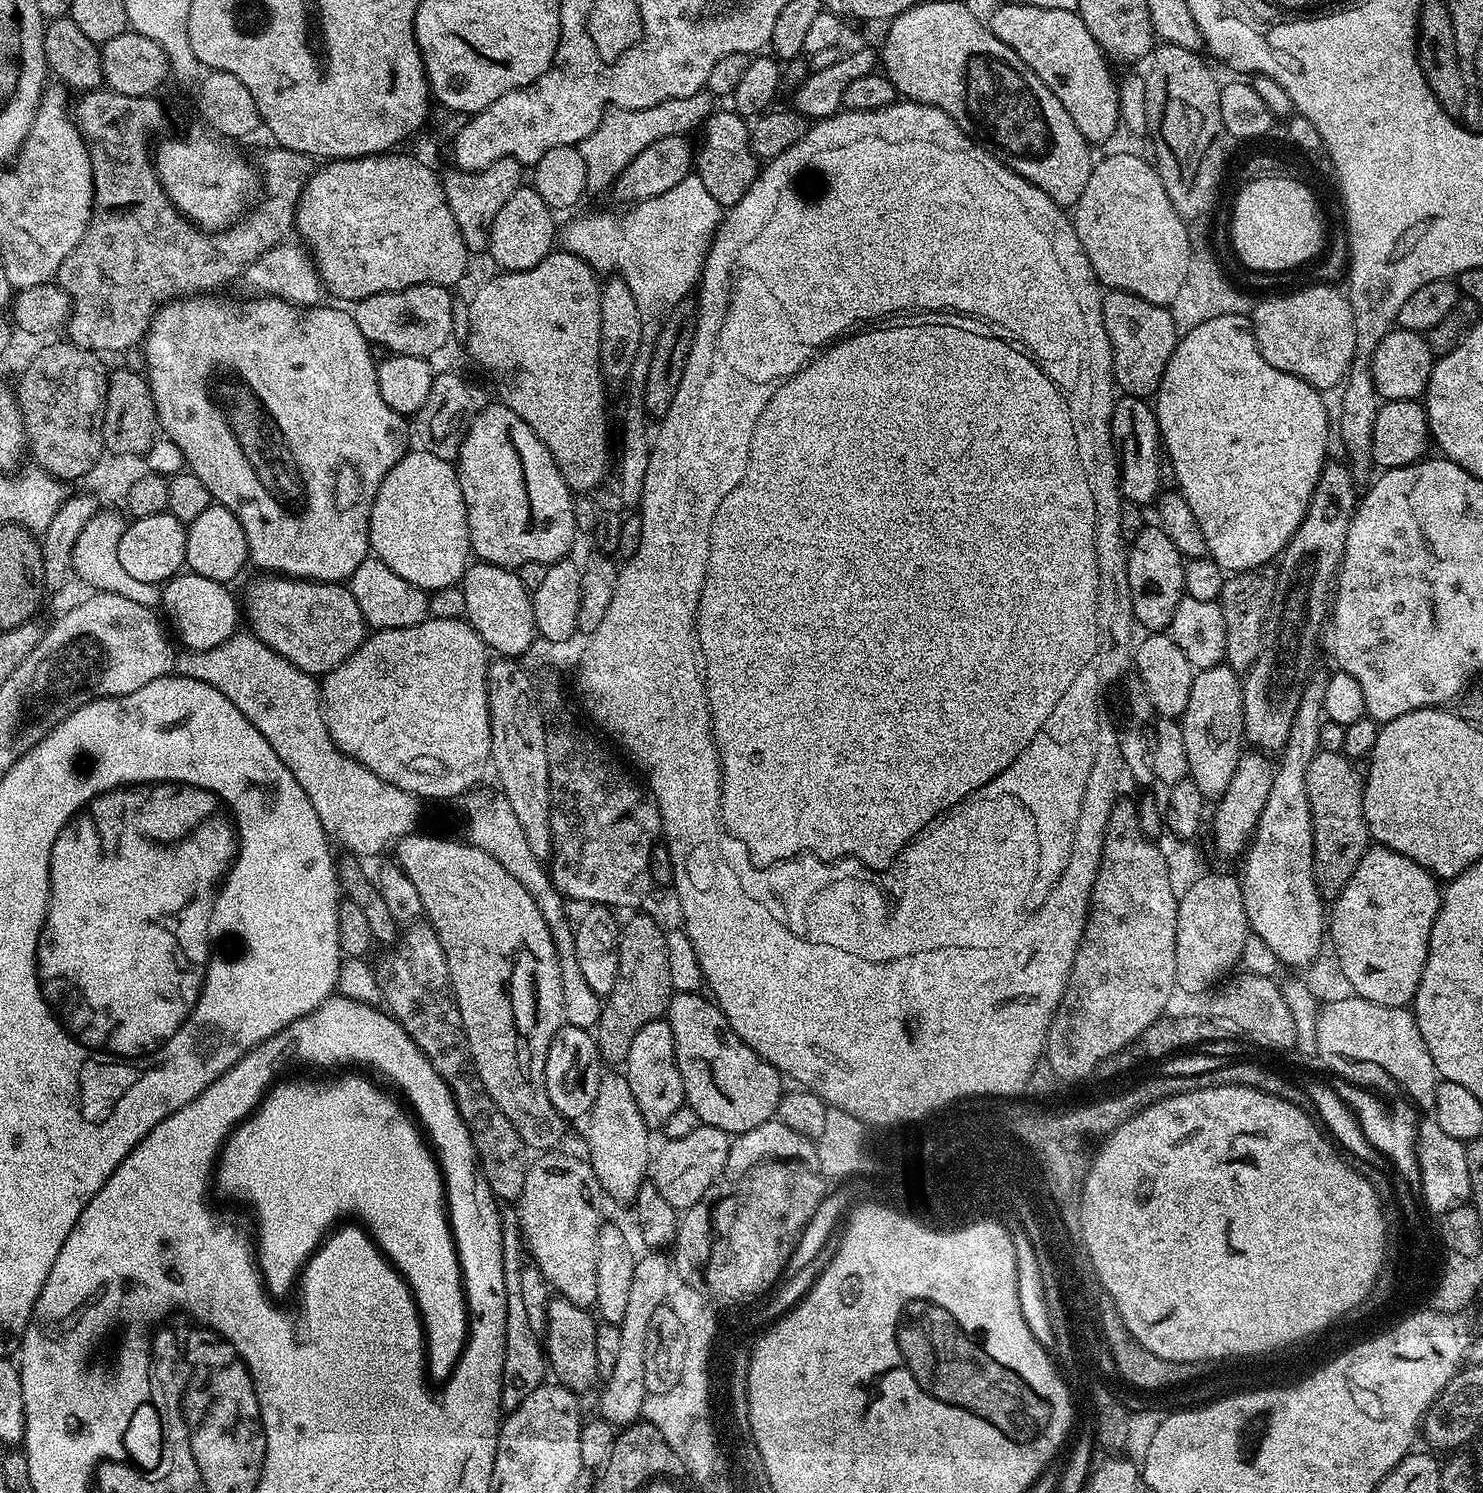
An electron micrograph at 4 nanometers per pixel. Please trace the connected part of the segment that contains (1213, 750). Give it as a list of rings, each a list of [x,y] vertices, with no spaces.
[[[1224,662],[1199,669],[1193,675],[1190,702],[1186,702],[1179,725],[1186,742],[1189,777],[1205,798],[1219,798],[1226,794],[1226,786],[1230,786],[1230,778],[1234,778],[1234,769],[1246,744],[1241,677]]]

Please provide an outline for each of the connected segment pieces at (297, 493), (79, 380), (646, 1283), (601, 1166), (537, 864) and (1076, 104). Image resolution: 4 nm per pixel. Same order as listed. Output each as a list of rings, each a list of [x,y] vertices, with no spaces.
[[[201,294],[173,300],[159,308],[152,319],[148,334],[142,341],[142,349],[144,364],[148,367],[146,379],[154,398],[159,427],[170,442],[178,444],[187,471],[202,478],[213,501],[240,518],[253,565],[256,563],[264,568],[260,570],[265,573],[293,576],[295,580],[321,580],[327,584],[351,581],[354,570],[358,570],[358,566],[362,566],[364,559],[370,555],[368,527],[378,486],[382,486],[382,478],[386,478],[388,471],[409,451],[409,425],[407,428],[405,417],[390,410],[382,399],[376,377],[377,361],[372,360],[373,349],[362,330],[358,330],[351,311],[291,304],[277,296],[257,295],[248,298],[252,300],[227,300],[220,295],[224,294]]]
[[[71,342],[48,344],[28,365],[20,376],[20,385],[15,385],[16,401],[24,419],[28,435],[26,445],[33,456],[35,467],[41,472],[55,476],[61,482],[84,478],[98,458],[106,451],[104,442],[104,396],[108,393],[108,372],[97,353],[79,348]]]
[[[648,1250],[645,1256],[641,1255],[634,1266],[634,1279],[630,1285],[630,1294],[626,1305],[626,1318],[622,1318],[619,1324],[622,1334],[622,1343],[619,1344],[622,1350],[618,1354],[618,1362],[614,1362],[614,1370],[603,1381],[604,1389],[600,1392],[600,1412],[603,1419],[617,1426],[627,1426],[637,1423],[645,1411],[644,1400],[649,1396],[646,1390],[646,1330],[650,1330],[650,1317],[654,1310],[665,1301],[667,1278],[670,1273],[670,1260],[663,1251]]]
[[[608,1070],[598,1082],[598,1094],[594,1106],[588,1111],[588,1153],[586,1159],[592,1165],[600,1183],[601,1193],[612,1200],[635,1201],[638,1190],[646,1183],[650,1172],[648,1135],[650,1129],[634,1102],[627,1075],[620,1070]]]
[[[479,787],[479,795],[470,796],[467,800],[468,821],[462,825],[463,835],[467,843],[473,844],[475,848],[486,850],[507,872],[518,878],[522,886],[538,902],[538,910],[542,910],[542,918],[546,918],[550,934],[554,938],[556,952],[560,956],[560,973],[562,974],[562,1006],[564,1007],[564,1018],[567,1023],[586,1028],[595,1029],[599,1022],[602,998],[590,988],[586,982],[585,975],[578,968],[575,960],[575,938],[573,936],[573,925],[569,922],[568,912],[564,909],[565,897],[552,885],[549,869],[541,860],[534,856],[530,847],[527,846],[526,834],[519,825],[516,817],[508,809],[508,804],[500,796],[493,794],[487,787]]]
[[[1022,2],[1016,4],[1001,3],[999,8],[994,10],[993,14],[986,21],[989,28],[992,29],[994,38],[1014,50],[1042,82],[1066,106],[1066,114],[1074,118],[1074,126],[1078,126],[1080,133],[1088,139],[1089,145],[1104,144],[1116,132],[1116,127],[1120,124],[1120,92],[1116,89],[1116,84],[1112,81],[1112,72],[1110,61],[1105,56],[1098,42],[1094,42],[1094,34],[1086,30],[1086,22],[1082,22],[1080,13],[1070,10],[1050,10],[1042,6],[1026,6]]]

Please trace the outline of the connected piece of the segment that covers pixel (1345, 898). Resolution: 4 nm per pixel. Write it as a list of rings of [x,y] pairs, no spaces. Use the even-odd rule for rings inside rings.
[[[1379,846],[1369,847],[1365,852],[1362,862],[1358,862],[1358,866],[1354,870],[1354,874],[1350,874],[1350,882],[1346,882],[1346,886],[1340,891],[1339,896],[1335,897],[1333,906],[1330,908],[1330,944],[1336,947],[1334,957],[1340,964],[1343,974],[1349,979],[1353,993],[1360,996],[1363,1000],[1369,1000],[1375,1004],[1381,1004],[1387,1008],[1403,1008],[1411,1005],[1416,999],[1416,991],[1420,985],[1422,978],[1422,970],[1426,966],[1426,958],[1428,957],[1428,943],[1430,942],[1430,934],[1432,927],[1436,921],[1436,915],[1440,909],[1440,901],[1442,899],[1442,888],[1438,883],[1437,877],[1431,872],[1427,872],[1422,866],[1415,864],[1410,858],[1406,858],[1402,854],[1398,854],[1389,848]]]

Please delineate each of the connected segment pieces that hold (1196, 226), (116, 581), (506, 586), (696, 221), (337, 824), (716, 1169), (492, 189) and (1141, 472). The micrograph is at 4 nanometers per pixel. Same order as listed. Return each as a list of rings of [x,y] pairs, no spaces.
[[[1206,210],[1200,212],[1198,222],[1192,222],[1187,228],[1187,236],[1190,238],[1191,260],[1187,266],[1185,281],[1170,305],[1172,321],[1175,322],[1177,331],[1189,332],[1194,326],[1208,321],[1210,318],[1221,317],[1222,314],[1238,314],[1239,316],[1251,315],[1255,308],[1256,300],[1250,295],[1238,290],[1230,284],[1218,264],[1213,252],[1210,250],[1211,213]]]
[[[104,510],[97,511],[96,516],[90,518],[90,522],[86,522],[86,530],[82,530],[72,551],[72,570],[75,579],[85,580],[92,587],[89,589],[96,592],[116,592],[122,598],[130,598],[130,602],[138,602],[138,606],[159,609],[162,604],[161,585],[138,582],[138,578],[126,574],[126,570],[122,570],[122,562],[118,562],[118,542],[125,527],[126,520],[118,513]]]
[[[472,562],[464,572],[462,587],[466,594],[464,615],[493,653],[504,658],[520,658],[532,643],[537,643],[532,597],[530,590],[522,586],[519,575],[510,574],[502,566]]]
[[[689,174],[676,187],[652,199],[639,201],[631,208],[618,220],[612,212],[588,214],[576,219],[565,232],[563,229],[562,246],[565,251],[591,265],[597,275],[618,273],[623,276],[638,305],[642,338],[624,381],[627,396],[618,472],[620,498],[634,508],[640,503],[655,440],[655,427],[645,408],[645,390],[658,334],[664,328],[664,320],[669,313],[691,295],[691,289],[693,291],[697,287],[724,212],[697,174]]]
[[[237,634],[201,652],[181,651],[176,657],[175,675],[194,678],[198,682],[206,682],[206,686],[214,686],[218,694],[226,694],[242,714],[255,728],[274,746],[274,754],[282,758],[282,762],[294,774],[298,786],[306,790],[306,798],[310,798],[310,806],[318,814],[324,827],[324,833],[333,841],[336,840],[351,855],[357,858],[376,856],[384,847],[395,845],[402,837],[415,833],[416,805],[408,798],[408,792],[390,782],[380,780],[378,774],[366,770],[362,762],[350,758],[330,738],[330,730],[324,721],[322,688],[317,677],[309,672],[298,670],[282,654],[278,654],[270,646],[266,646],[258,637],[251,634]]]
[[[709,1124],[690,1130],[686,1138],[667,1141],[660,1153],[655,1153],[654,1167],[650,1172],[651,1183],[656,1185],[658,1194],[670,1202],[677,1210],[694,1206],[694,1202],[709,1195],[712,1183],[725,1175],[727,1156],[730,1147],[729,1133],[718,1130]]]
[[[507,156],[486,166],[486,170],[451,171],[443,173],[442,183],[446,202],[450,206],[450,214],[454,214],[454,222],[458,222],[458,230],[462,230],[462,242],[466,242],[469,253],[487,253],[490,226],[494,226],[494,218],[498,218],[498,210],[502,210],[503,204],[510,199],[510,194],[514,194],[514,190],[518,190],[522,186],[522,180],[520,180],[522,166],[513,156]]]
[[[1126,395],[1117,399],[1112,407],[1112,444],[1116,447],[1116,459],[1120,466],[1121,497],[1141,506],[1151,505],[1161,491],[1162,441],[1153,405],[1147,399]]]

